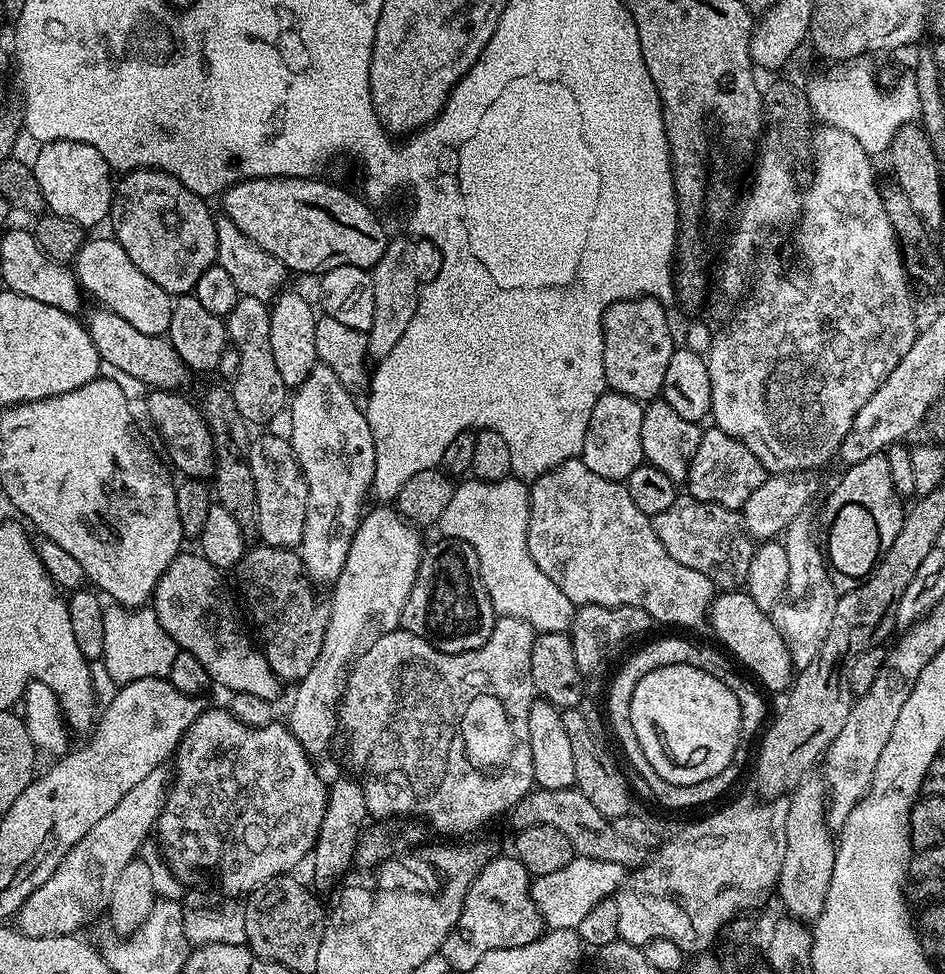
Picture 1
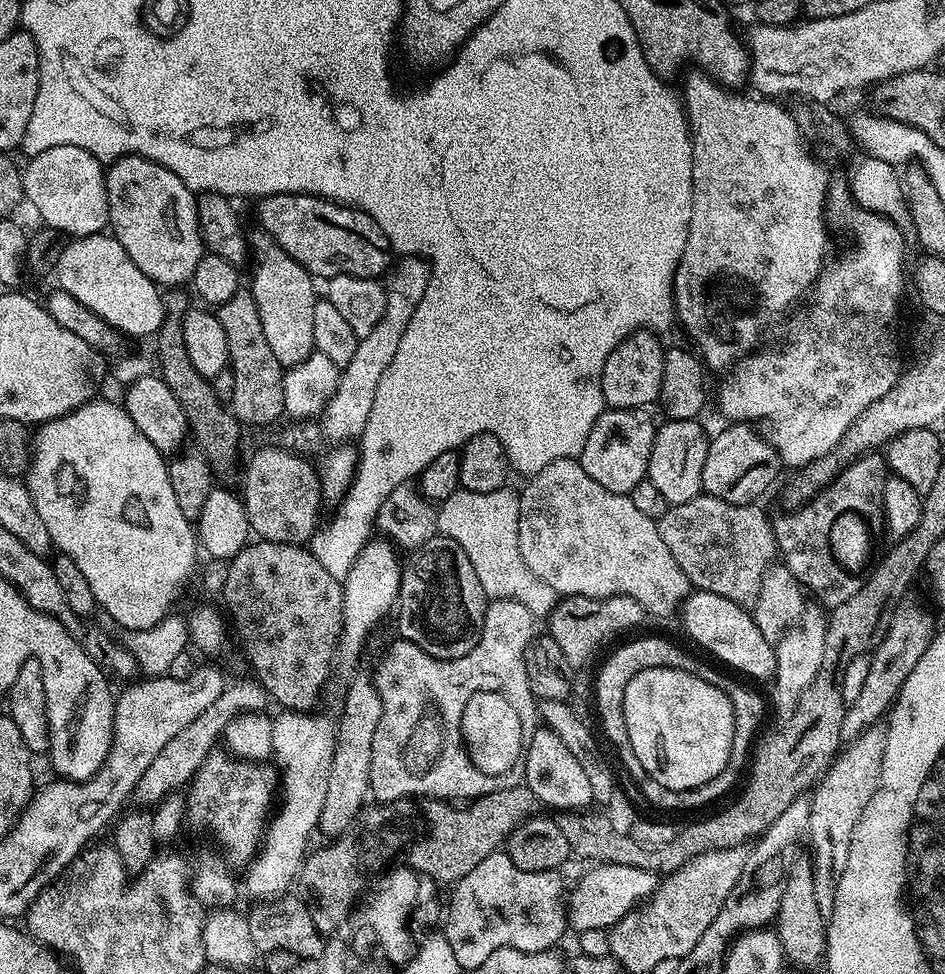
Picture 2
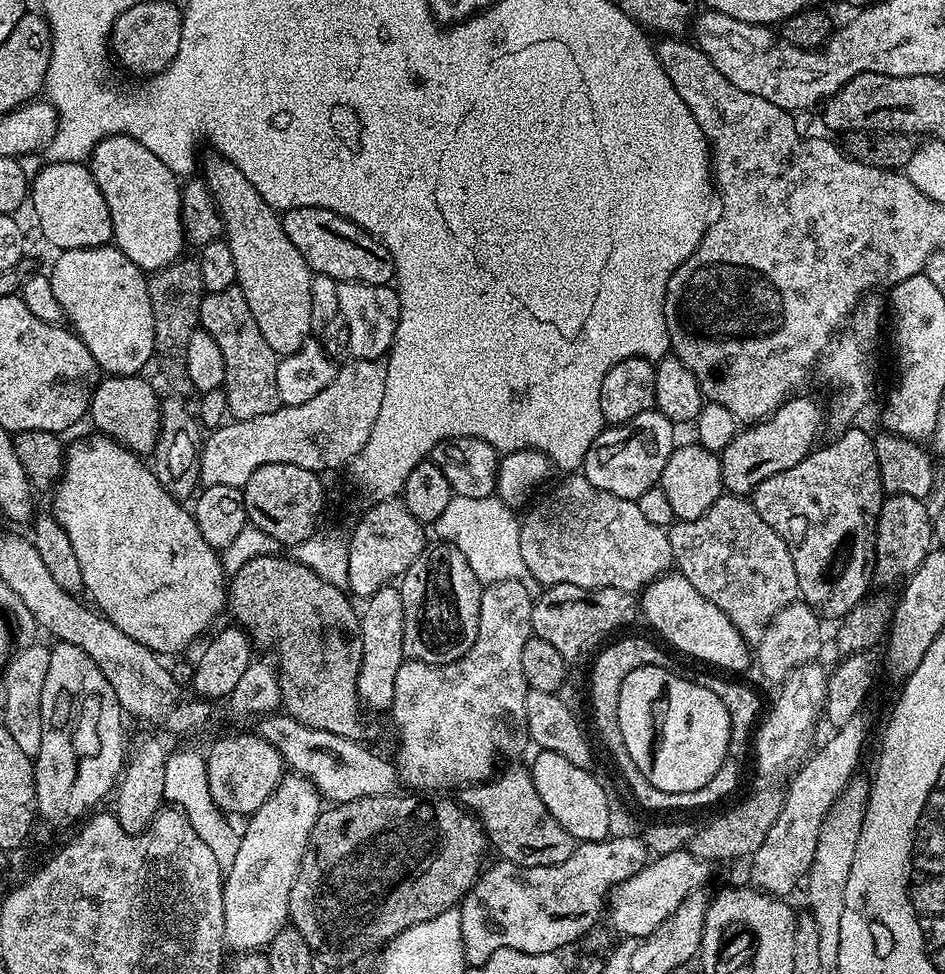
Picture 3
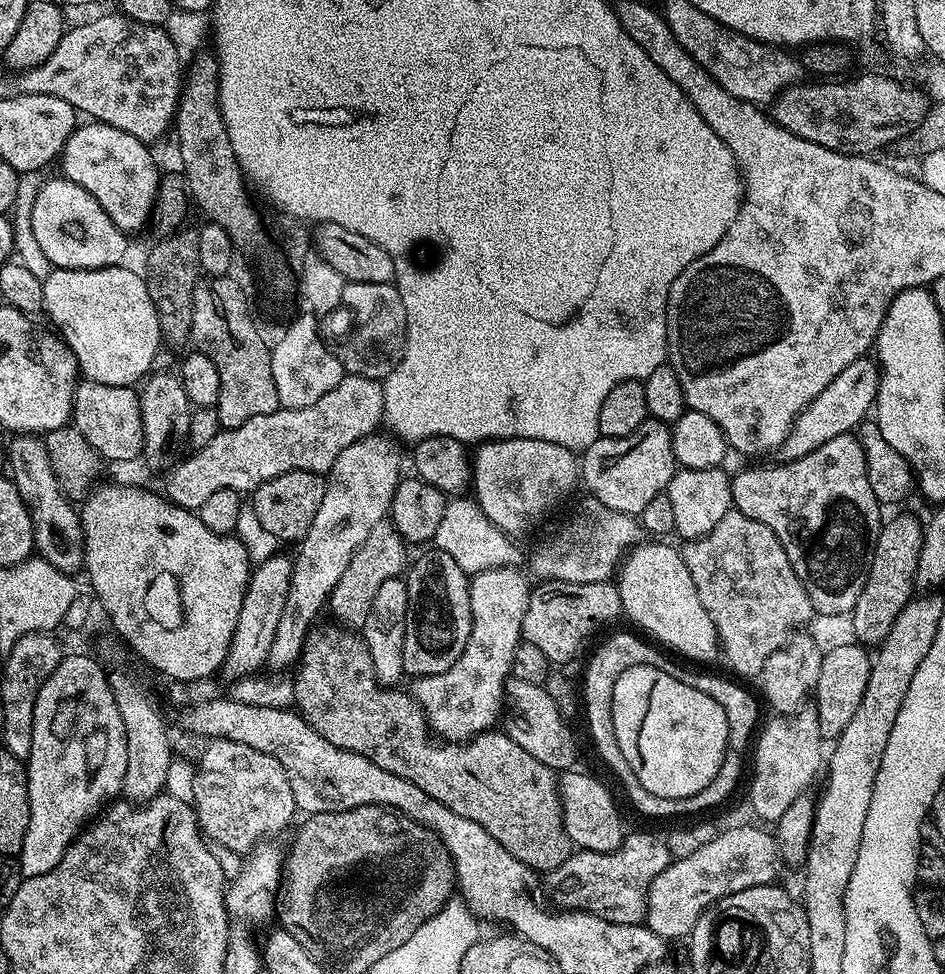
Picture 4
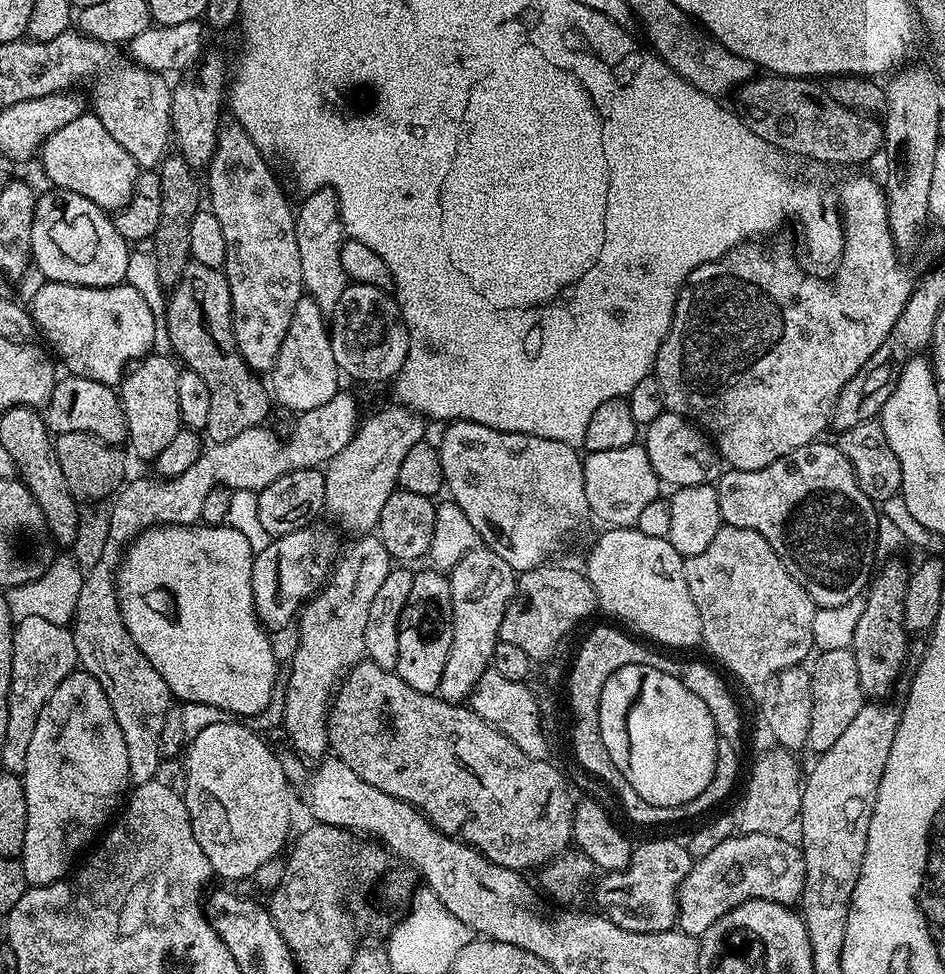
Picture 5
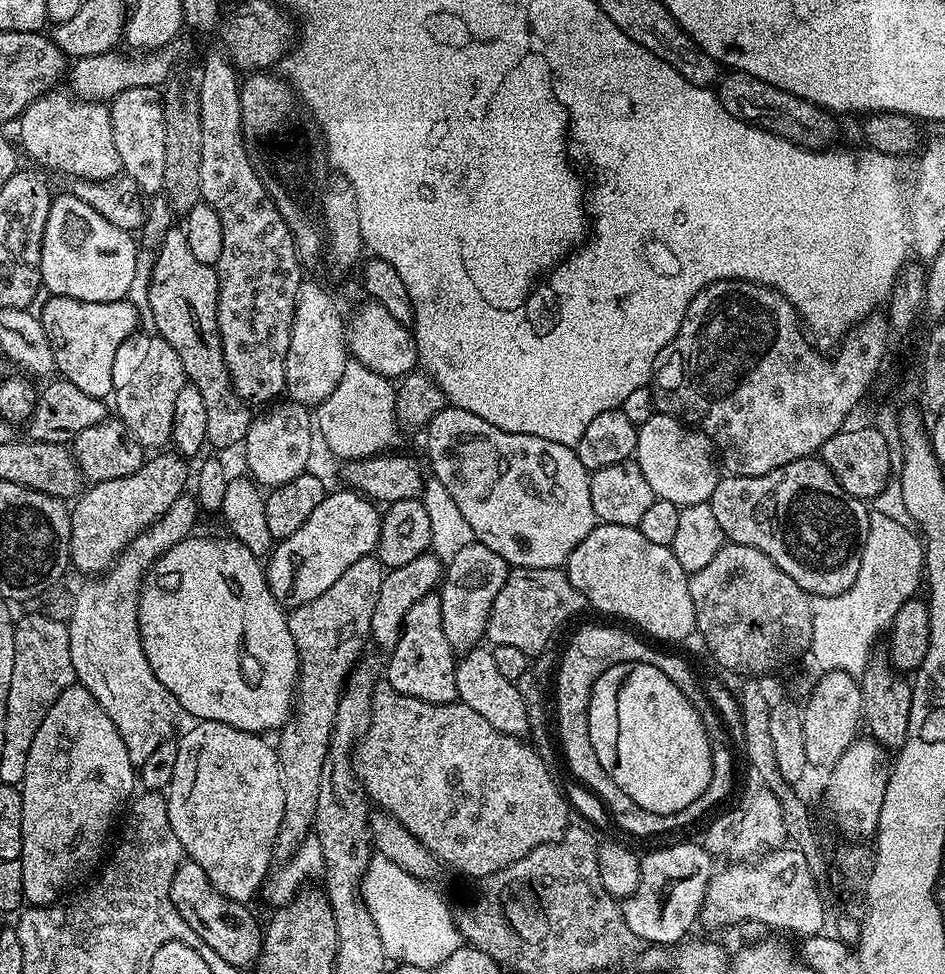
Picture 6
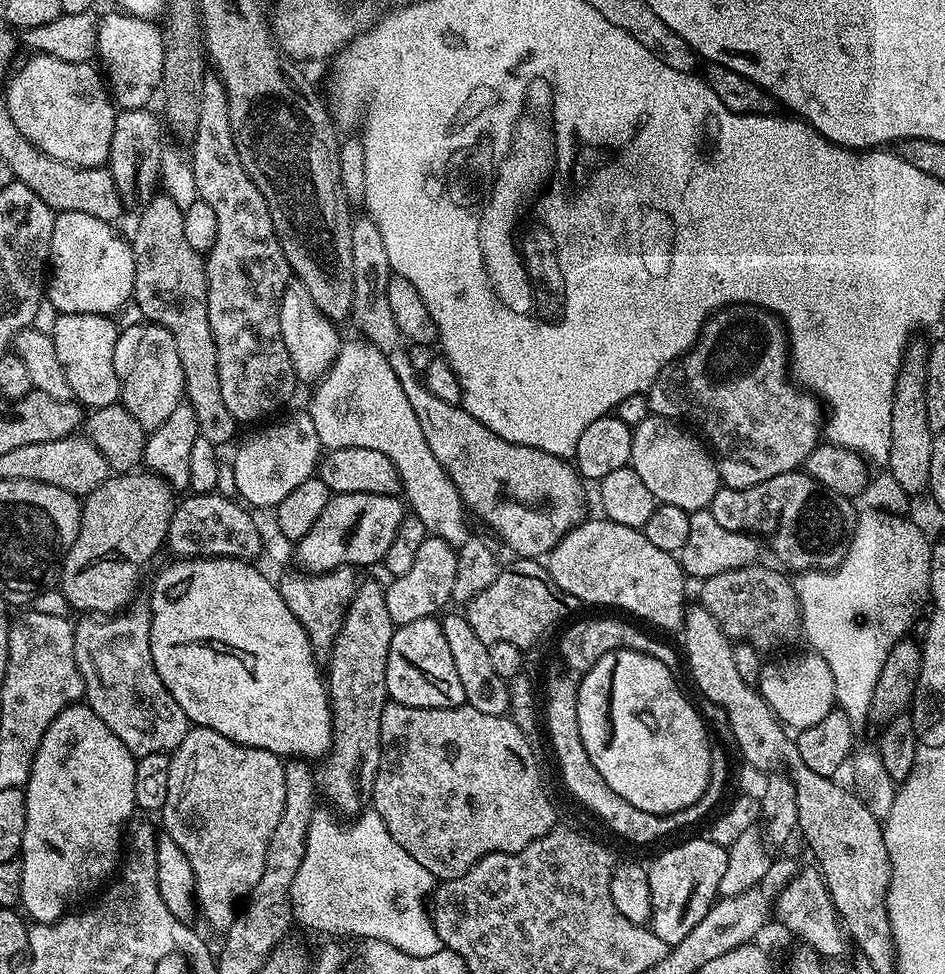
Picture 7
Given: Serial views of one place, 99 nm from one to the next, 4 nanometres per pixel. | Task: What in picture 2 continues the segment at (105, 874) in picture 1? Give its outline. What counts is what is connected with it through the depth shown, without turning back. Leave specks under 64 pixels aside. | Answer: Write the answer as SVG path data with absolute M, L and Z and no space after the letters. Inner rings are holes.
M255 678L240 680L237 684L229 683L217 700L208 709L202 710L202 714L198 714L194 722L190 722L190 726L185 726L175 738L170 738L170 742L166 742L166 746L162 746L158 758L150 762L146 774L138 778L138 786L134 793L134 800L140 803L137 805L156 806L177 790L183 789L195 776L204 759L221 743L228 723L244 712L261 711L265 707L263 704L269 703L269 700L268 693Z

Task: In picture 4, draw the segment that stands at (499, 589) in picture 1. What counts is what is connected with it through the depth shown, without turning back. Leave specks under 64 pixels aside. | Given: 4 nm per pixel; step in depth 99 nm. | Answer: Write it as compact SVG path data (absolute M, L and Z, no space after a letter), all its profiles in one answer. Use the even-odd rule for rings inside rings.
M452 498L445 503L442 522L438 522L434 537L435 547L450 554L450 558L454 558L454 562L458 562L458 566L462 566L462 570L469 574L515 565L517 541L506 535L498 526L494 526L494 522L490 522L490 518L482 514L475 499L464 499Z

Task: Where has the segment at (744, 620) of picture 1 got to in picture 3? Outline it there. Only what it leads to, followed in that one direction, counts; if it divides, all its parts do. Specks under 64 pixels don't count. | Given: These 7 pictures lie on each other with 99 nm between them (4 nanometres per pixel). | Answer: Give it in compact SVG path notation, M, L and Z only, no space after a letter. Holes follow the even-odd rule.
M679 570L669 571L647 585L639 597L638 608L642 616L648 619L649 626L657 632L657 637L665 636L678 651L701 660L704 663L701 665L728 674L740 674L736 672L746 671L748 664L750 668L750 644L736 623L725 612L718 610L710 598L702 598L702 594L690 586Z

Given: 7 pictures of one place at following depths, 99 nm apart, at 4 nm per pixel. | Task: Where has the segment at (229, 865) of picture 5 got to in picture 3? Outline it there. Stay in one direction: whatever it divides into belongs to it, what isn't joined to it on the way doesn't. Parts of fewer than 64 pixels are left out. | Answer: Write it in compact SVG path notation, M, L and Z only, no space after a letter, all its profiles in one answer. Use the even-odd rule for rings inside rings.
M255 731L222 737L212 749L207 750L206 759L209 790L217 808L225 814L237 812L241 818L251 816L262 802L270 799L286 775L286 765L278 749Z

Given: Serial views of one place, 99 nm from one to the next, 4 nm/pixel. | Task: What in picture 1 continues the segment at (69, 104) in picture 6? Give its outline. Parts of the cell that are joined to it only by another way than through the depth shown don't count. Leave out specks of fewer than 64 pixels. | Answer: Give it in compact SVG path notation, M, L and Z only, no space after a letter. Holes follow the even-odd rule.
M135 168L133 172L123 173L115 181L112 190L112 211L110 213L111 235L120 243L122 250L126 250L126 254L130 254L130 262L134 262L134 266L138 266L138 270L142 270L142 274L146 274L146 278L158 282L158 286L162 286L162 290L166 290L173 297L182 296L191 293L196 287L198 278L202 278L204 271L216 263L216 222L214 212L211 212L204 204L207 204L205 197L195 196L193 192L186 190L186 186L182 186L182 182L178 182L178 178L174 178L165 172L159 172L157 168Z

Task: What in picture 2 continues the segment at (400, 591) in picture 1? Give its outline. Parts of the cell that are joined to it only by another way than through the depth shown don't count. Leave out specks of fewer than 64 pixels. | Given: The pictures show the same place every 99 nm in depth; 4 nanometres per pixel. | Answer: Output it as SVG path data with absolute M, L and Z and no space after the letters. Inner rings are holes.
M372 538L365 544L363 550L358 554L350 574L344 579L344 625L340 631L340 643L338 645L338 660L342 665L352 664L360 656L360 651L364 648L364 643L368 640L368 635L376 628L376 623L384 615L393 611L400 595L400 573L402 571L402 560L399 560L397 549L391 540L387 538ZM291 710L279 714L281 716L277 715L272 722L272 751L282 773L278 788L282 796L284 792L284 801L281 804L279 801L274 815L269 819L256 859L243 873L244 882L242 878L243 891L248 891L256 902L275 900L277 896L285 895L291 889L288 888L291 884L297 883L310 848L308 835L315 833L320 826L322 806L326 803L326 778L330 778L330 762L336 749L337 721L333 717L331 720L328 716Z

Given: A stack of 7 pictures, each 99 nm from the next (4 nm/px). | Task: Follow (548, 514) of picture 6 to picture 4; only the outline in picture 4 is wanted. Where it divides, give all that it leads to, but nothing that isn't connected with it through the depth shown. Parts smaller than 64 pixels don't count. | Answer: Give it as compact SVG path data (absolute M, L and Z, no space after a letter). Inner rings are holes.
M506 438L505 440L486 440L479 445L480 448L475 453L471 453L471 491L474 493L476 504L482 510L482 514L486 514L486 518L490 518L490 522L494 522L494 526L498 526L504 533L513 538L520 538L523 532L528 532L551 508L556 508L572 491L575 490L576 484L578 488L578 460L573 452L566 450L566 446L558 446L554 442L542 442L538 438Z

